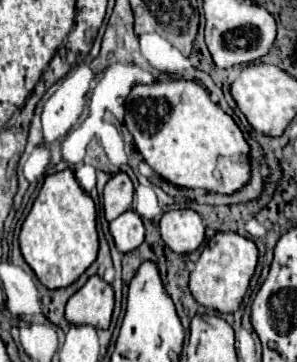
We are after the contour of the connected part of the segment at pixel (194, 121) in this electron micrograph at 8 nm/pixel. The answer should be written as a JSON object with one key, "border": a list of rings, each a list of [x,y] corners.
{"border":[[[156,80],[152,84],[138,84],[130,90],[124,104],[124,112],[126,112],[124,126],[134,138],[136,152],[166,182],[180,188],[194,188],[194,190],[200,188],[206,192],[220,192],[220,194],[232,194],[248,182],[250,146],[246,144],[236,122],[228,114],[224,114],[218,104],[210,100],[202,84],[192,80]]]}

